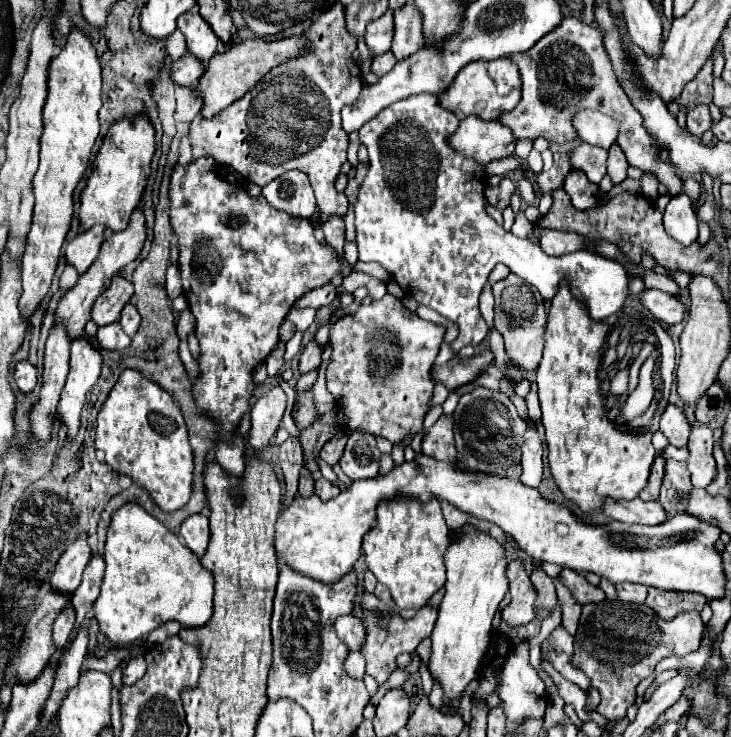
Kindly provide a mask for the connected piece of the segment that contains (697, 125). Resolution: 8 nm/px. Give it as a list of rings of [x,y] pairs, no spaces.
[[[697,104],[697,106],[689,108],[687,130],[693,136],[701,136],[705,130],[709,130],[709,124],[711,124],[711,114],[709,114],[709,108],[705,104]]]

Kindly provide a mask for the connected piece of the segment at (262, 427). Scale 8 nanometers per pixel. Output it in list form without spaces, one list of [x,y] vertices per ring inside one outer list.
[[[277,385],[265,392],[251,410],[251,430],[249,430],[249,446],[255,452],[265,450],[277,430],[281,428],[281,420],[287,408],[287,396]]]

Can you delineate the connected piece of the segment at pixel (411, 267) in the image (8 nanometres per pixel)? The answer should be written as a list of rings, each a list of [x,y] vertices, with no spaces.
[[[417,94],[399,100],[381,110],[371,122],[361,126],[359,140],[367,146],[369,170],[355,202],[359,260],[379,262],[393,276],[403,292],[413,296],[419,304],[429,306],[455,322],[459,326],[459,336],[449,344],[453,354],[457,354],[463,346],[477,346],[489,332],[489,326],[479,312],[479,294],[497,262],[507,262],[507,266],[511,266],[511,272],[533,284],[541,292],[545,302],[551,302],[561,282],[567,280],[575,300],[585,302],[591,320],[605,320],[607,316],[619,312],[627,298],[629,286],[629,276],[619,262],[587,250],[563,256],[547,256],[541,246],[533,244],[531,240],[521,240],[511,232],[505,232],[487,214],[483,196],[483,190],[487,186],[485,168],[481,164],[475,164],[475,160],[469,160],[467,156],[459,156],[459,152],[455,152],[447,144],[447,138],[451,136],[451,132],[455,132],[457,126],[459,118],[453,112],[441,108],[439,98],[433,94]]]

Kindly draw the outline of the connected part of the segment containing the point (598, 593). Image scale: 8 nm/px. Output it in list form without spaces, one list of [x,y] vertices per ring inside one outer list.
[[[565,568],[559,576],[559,580],[573,592],[575,600],[579,604],[589,604],[589,602],[601,602],[605,600],[605,592],[597,586],[591,586],[581,574],[577,572],[571,572],[569,568]]]

